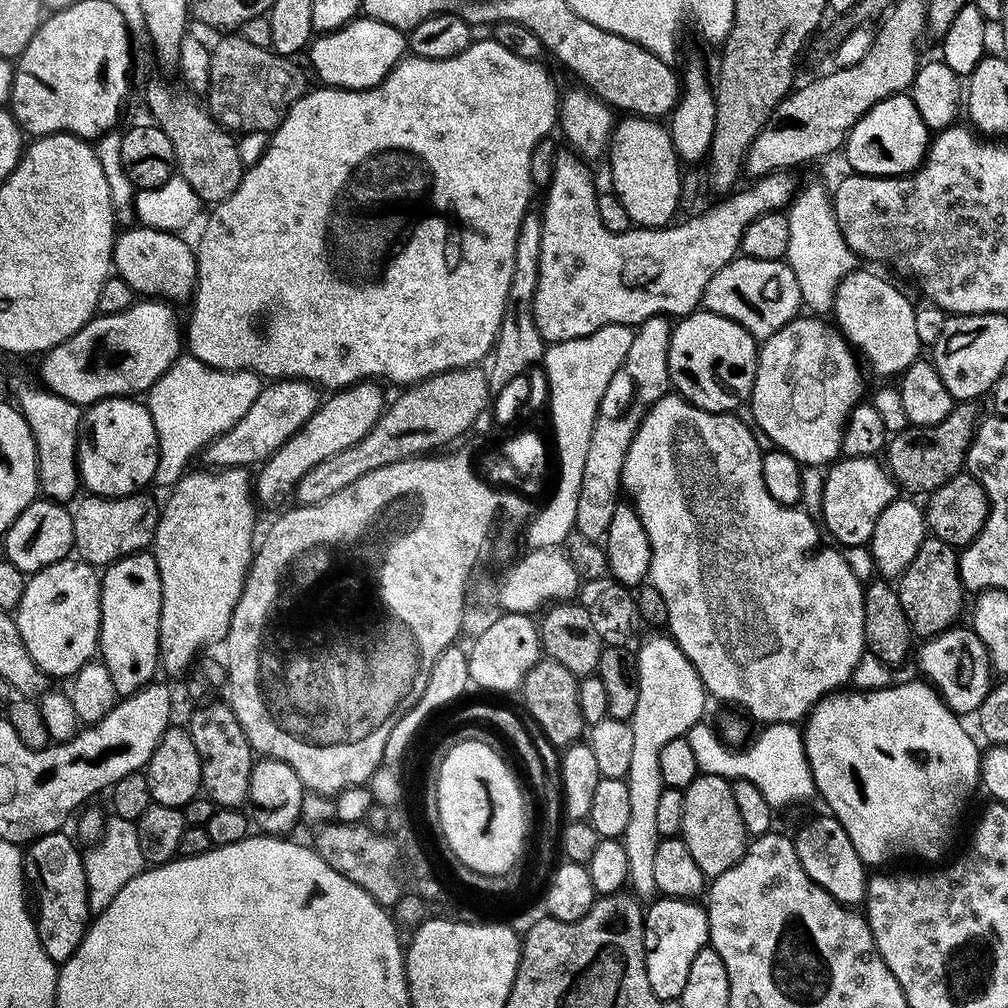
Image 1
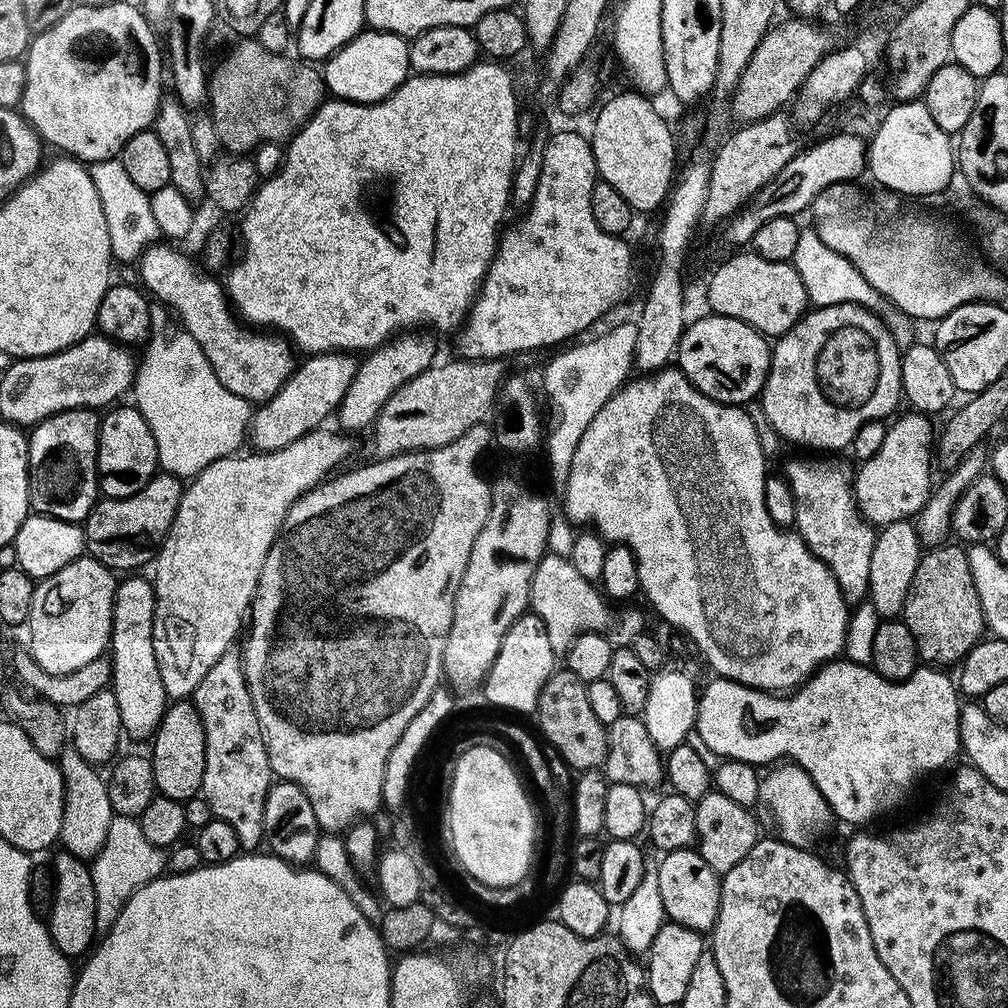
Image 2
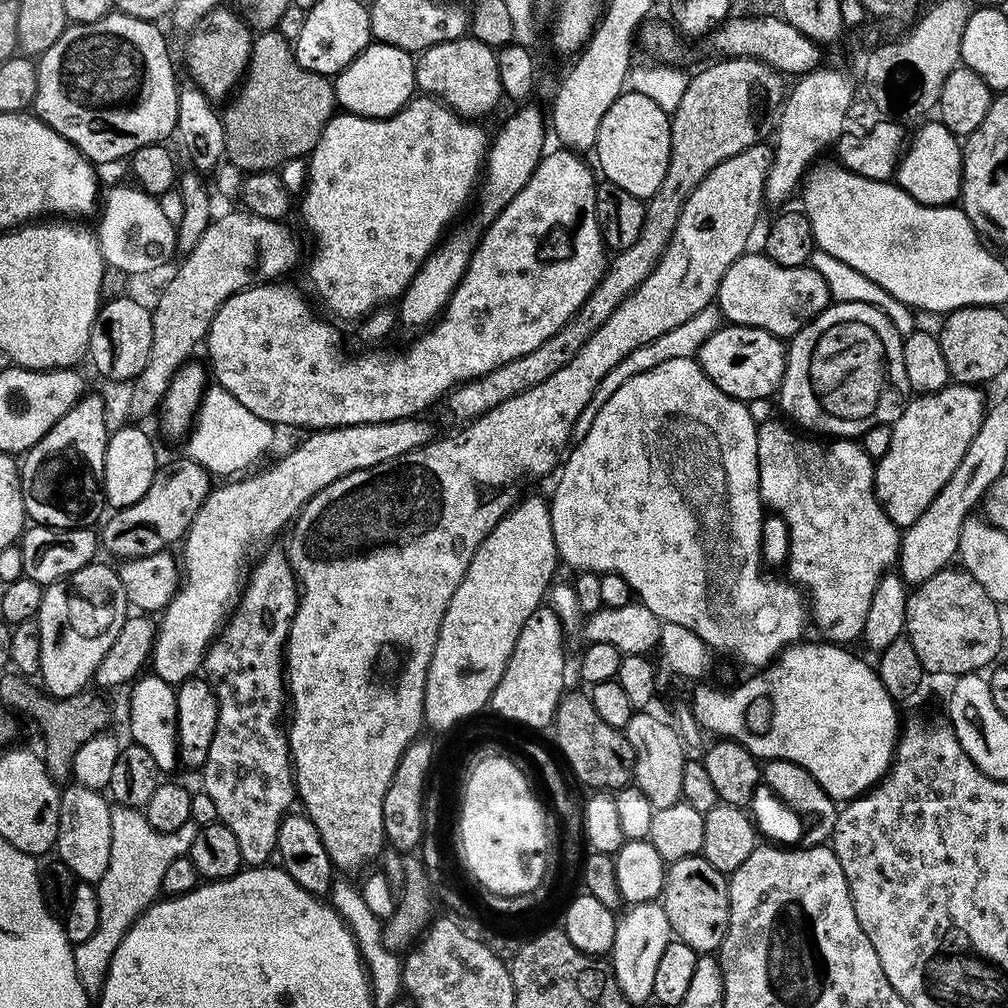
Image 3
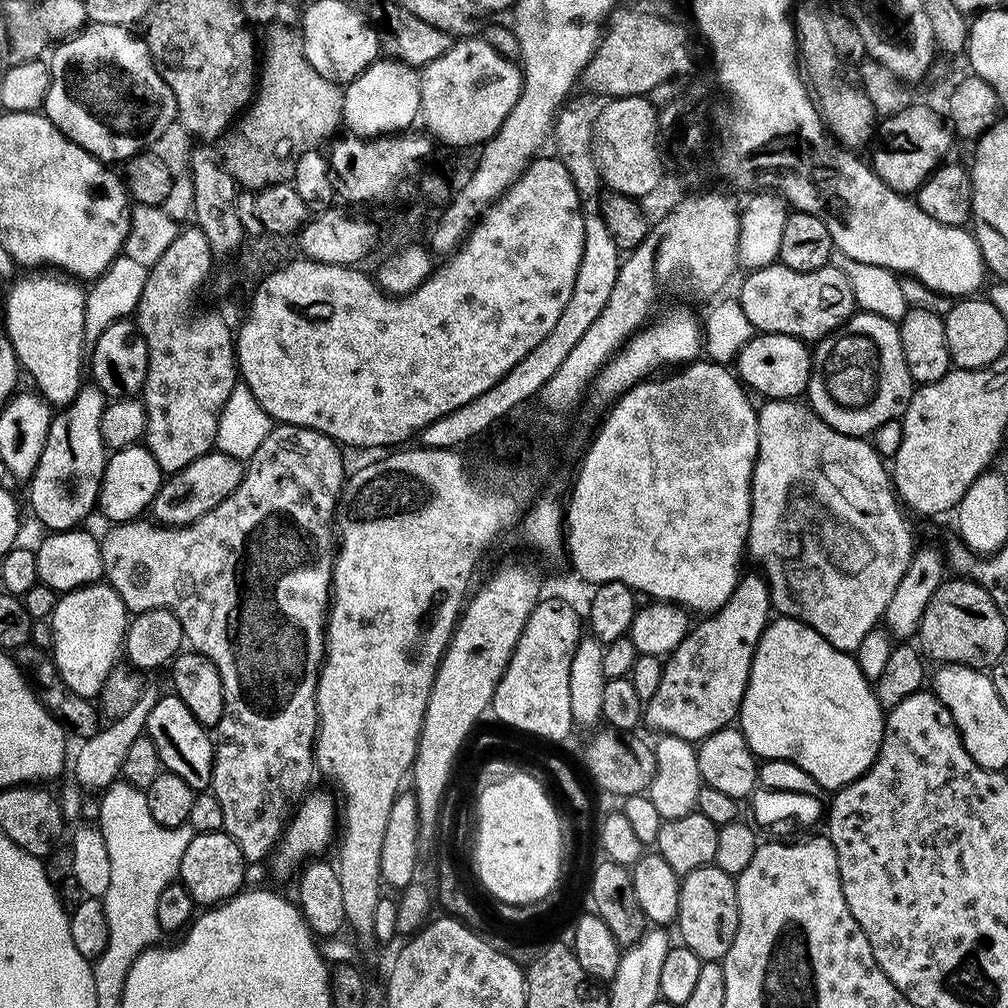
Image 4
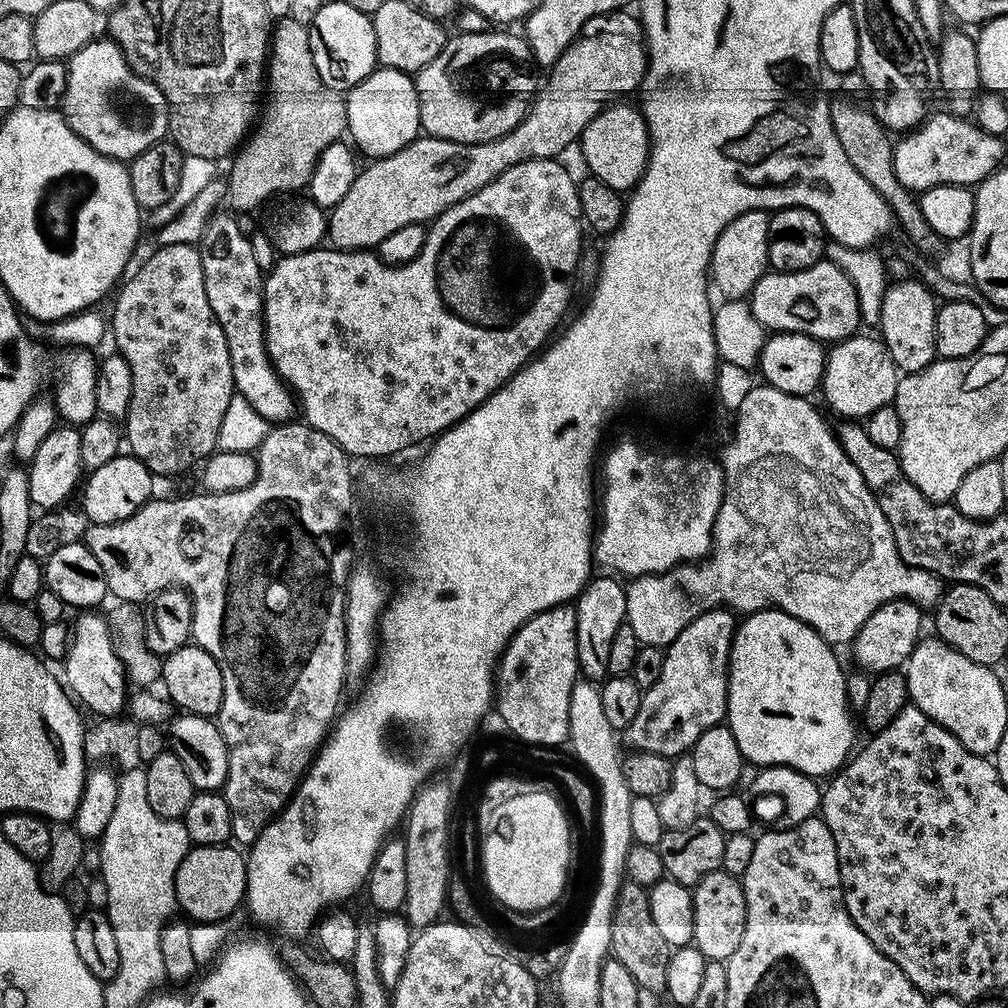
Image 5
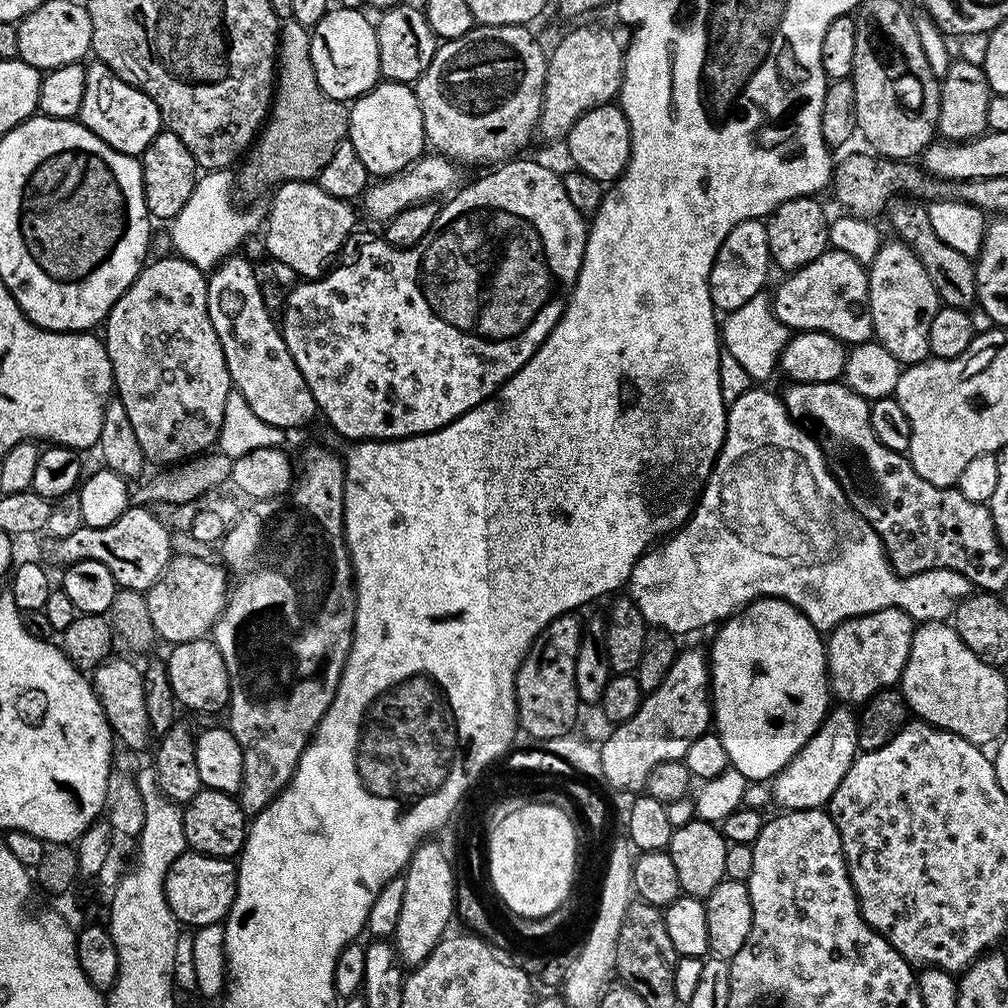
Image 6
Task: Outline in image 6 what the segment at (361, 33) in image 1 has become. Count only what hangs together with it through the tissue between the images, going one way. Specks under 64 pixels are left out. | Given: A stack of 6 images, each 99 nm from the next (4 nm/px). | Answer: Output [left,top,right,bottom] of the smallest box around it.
[347,82,426,178]

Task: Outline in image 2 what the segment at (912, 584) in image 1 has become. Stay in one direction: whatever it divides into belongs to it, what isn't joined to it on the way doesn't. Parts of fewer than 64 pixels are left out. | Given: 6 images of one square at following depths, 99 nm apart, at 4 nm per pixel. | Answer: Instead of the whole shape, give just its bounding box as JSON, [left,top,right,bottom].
[902,542,986,666]

